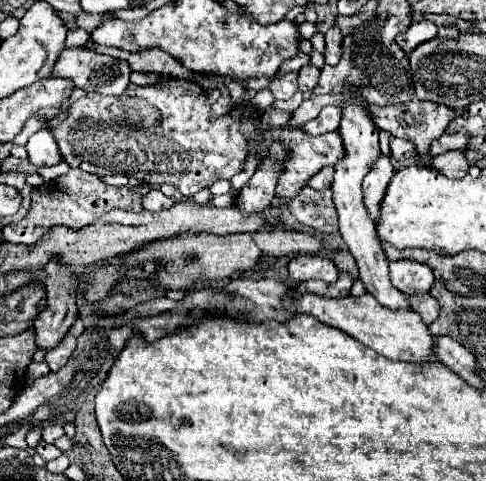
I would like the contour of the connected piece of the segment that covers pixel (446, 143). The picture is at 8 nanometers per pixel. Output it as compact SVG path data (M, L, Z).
M443 134L439 140L431 144L431 156L437 156L447 150L463 150L467 146L469 136L465 134Z

